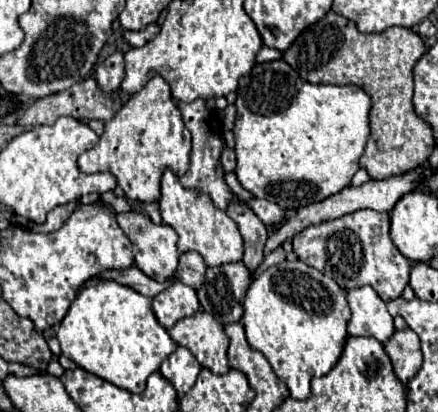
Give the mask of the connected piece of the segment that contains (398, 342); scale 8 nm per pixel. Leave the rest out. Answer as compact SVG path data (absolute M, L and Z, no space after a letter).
M412 329L396 331L390 343L386 345L386 353L392 361L394 375L402 381L402 385L406 385L416 377L422 365L422 353L420 353L420 339L416 337L416 333L412 333Z

